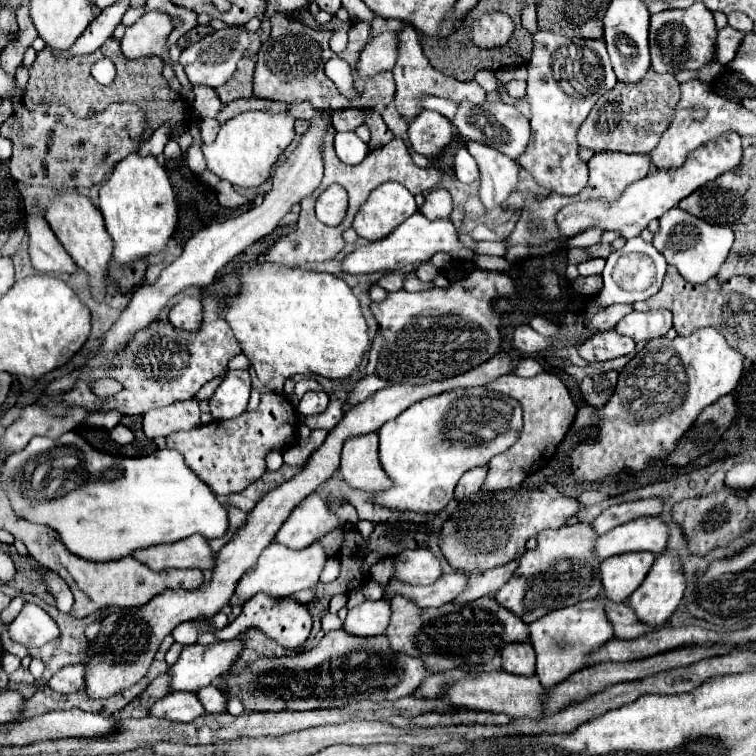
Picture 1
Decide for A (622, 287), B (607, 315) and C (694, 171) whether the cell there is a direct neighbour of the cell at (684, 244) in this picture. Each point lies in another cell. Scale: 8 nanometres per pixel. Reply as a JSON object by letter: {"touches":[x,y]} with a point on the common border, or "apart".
{"A":{"touches":[660,253]},"B":"apart","C":{"touches":[668,210]}}

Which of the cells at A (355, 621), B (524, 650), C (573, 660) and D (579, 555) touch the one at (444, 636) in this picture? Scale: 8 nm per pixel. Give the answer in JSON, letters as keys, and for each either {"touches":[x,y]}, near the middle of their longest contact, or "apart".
{"A":{"touches":[390,615]},"B":{"touches":[506,645]},"C":{"touches":[529,632]},"D":{"touches":[510,610]}}

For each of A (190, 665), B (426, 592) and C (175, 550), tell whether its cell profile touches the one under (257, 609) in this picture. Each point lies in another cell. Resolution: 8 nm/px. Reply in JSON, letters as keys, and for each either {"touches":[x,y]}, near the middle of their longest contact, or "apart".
{"A":{"touches":[233,636]},"B":"apart","C":"apart"}

